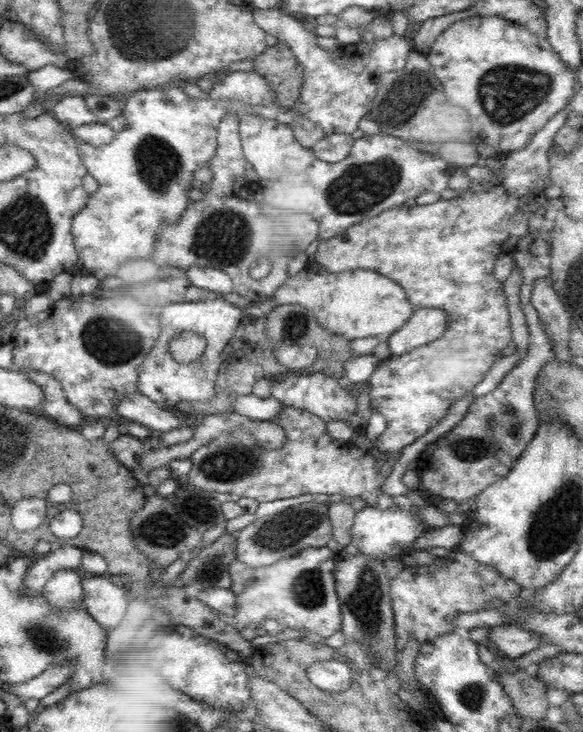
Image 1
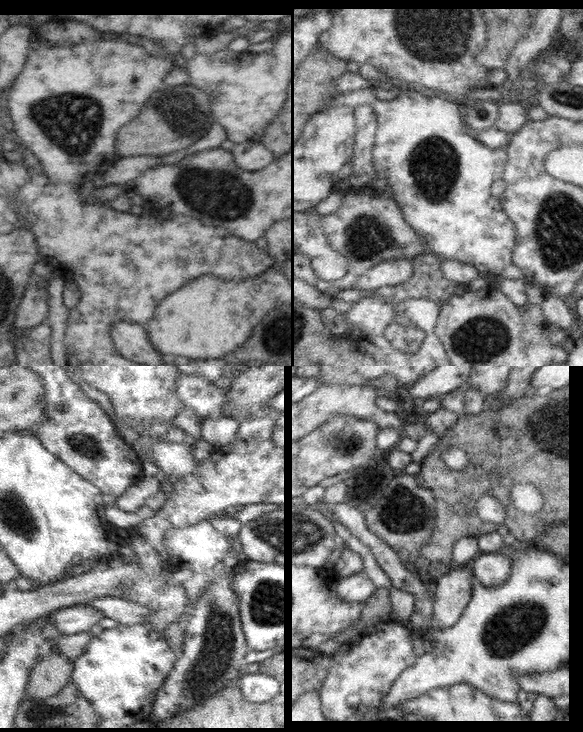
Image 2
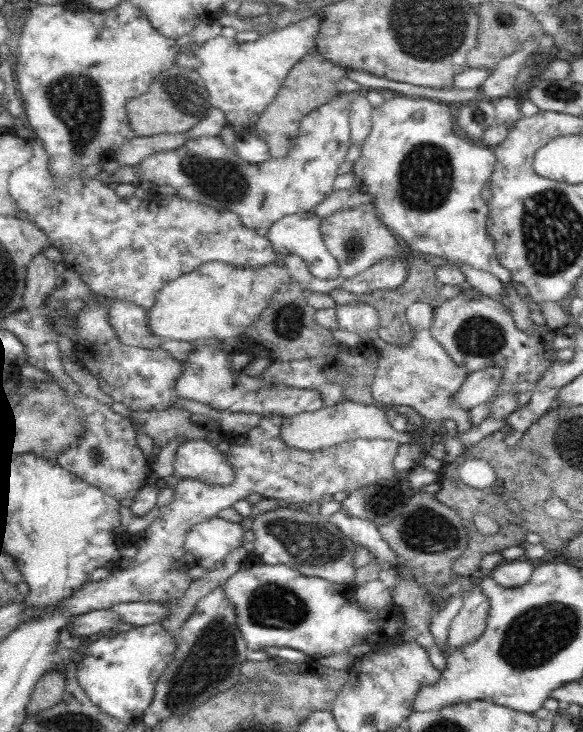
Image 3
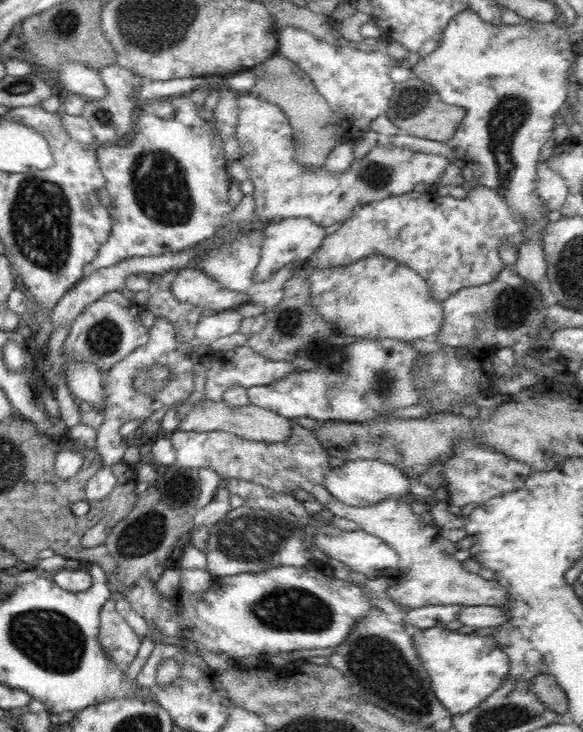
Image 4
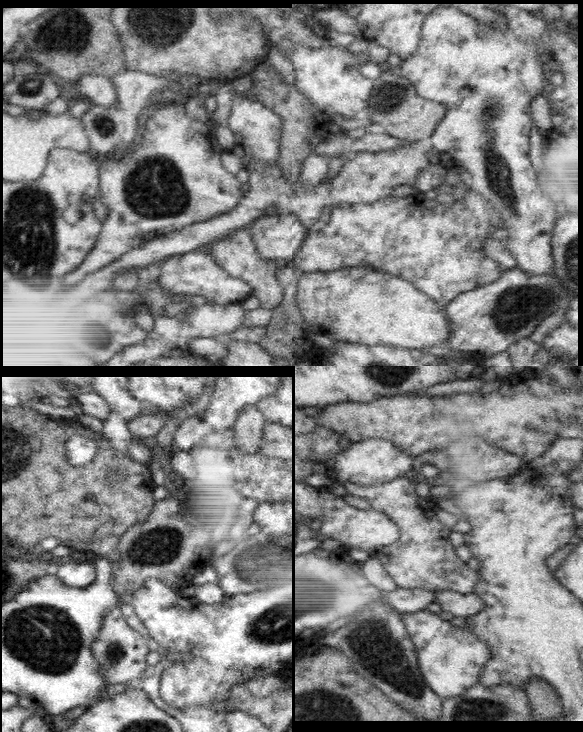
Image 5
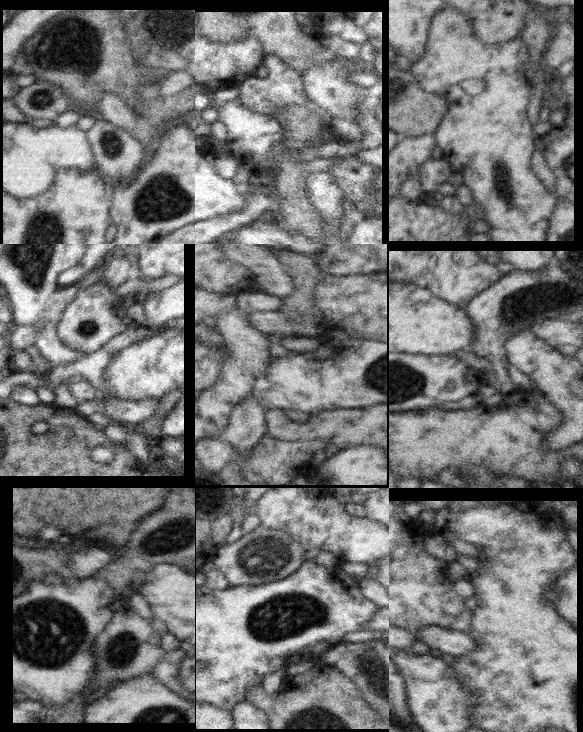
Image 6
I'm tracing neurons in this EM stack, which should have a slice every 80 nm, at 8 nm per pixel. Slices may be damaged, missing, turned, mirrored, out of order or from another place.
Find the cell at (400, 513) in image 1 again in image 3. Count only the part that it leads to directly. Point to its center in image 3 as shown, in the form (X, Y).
(208, 544)

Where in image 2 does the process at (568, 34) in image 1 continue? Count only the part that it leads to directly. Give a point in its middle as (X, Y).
(13, 49)

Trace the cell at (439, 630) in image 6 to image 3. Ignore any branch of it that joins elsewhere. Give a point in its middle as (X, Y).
(105, 620)

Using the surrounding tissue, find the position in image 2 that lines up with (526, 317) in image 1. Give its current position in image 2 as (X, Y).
(48, 334)

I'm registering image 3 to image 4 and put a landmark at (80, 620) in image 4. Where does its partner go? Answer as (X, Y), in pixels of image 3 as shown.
(506, 614)

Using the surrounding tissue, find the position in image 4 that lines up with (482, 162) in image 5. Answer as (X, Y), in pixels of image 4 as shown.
(493, 165)

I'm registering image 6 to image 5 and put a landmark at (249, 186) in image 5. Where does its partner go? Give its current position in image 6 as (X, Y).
(243, 190)

